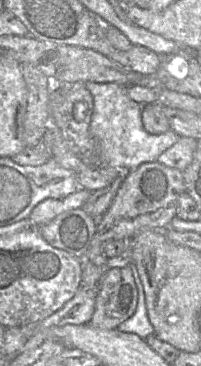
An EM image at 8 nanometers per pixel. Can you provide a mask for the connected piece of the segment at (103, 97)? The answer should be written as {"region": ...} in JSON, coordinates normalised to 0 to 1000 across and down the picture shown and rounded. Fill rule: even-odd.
{"region":[[[423,224],[423,238],[463,268],[463,311],[443,352],[473,388],[473,432],[438,437],[403,423],[433,451],[652,467],[711,445],[781,443],[786,429],[891,380],[856,352],[796,369],[751,369],[721,358],[701,325],[706,290],[637,262],[637,235]]]}

